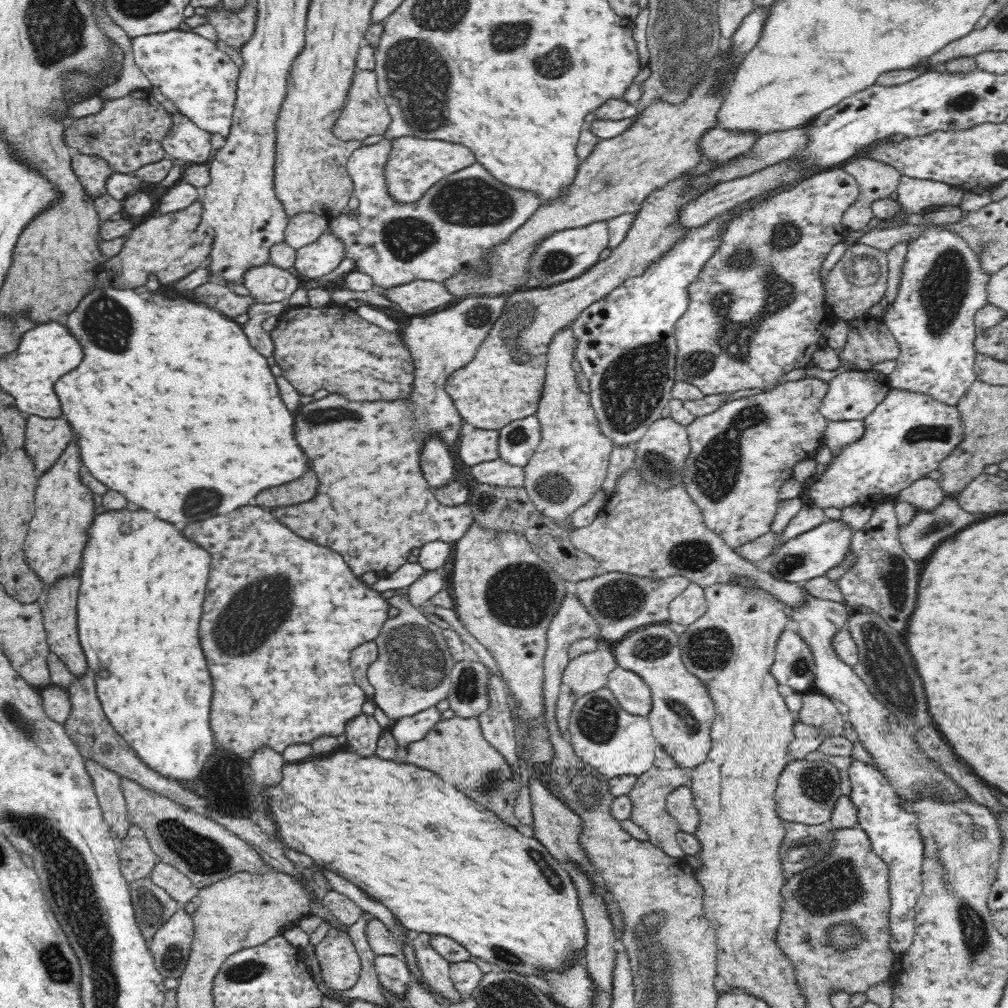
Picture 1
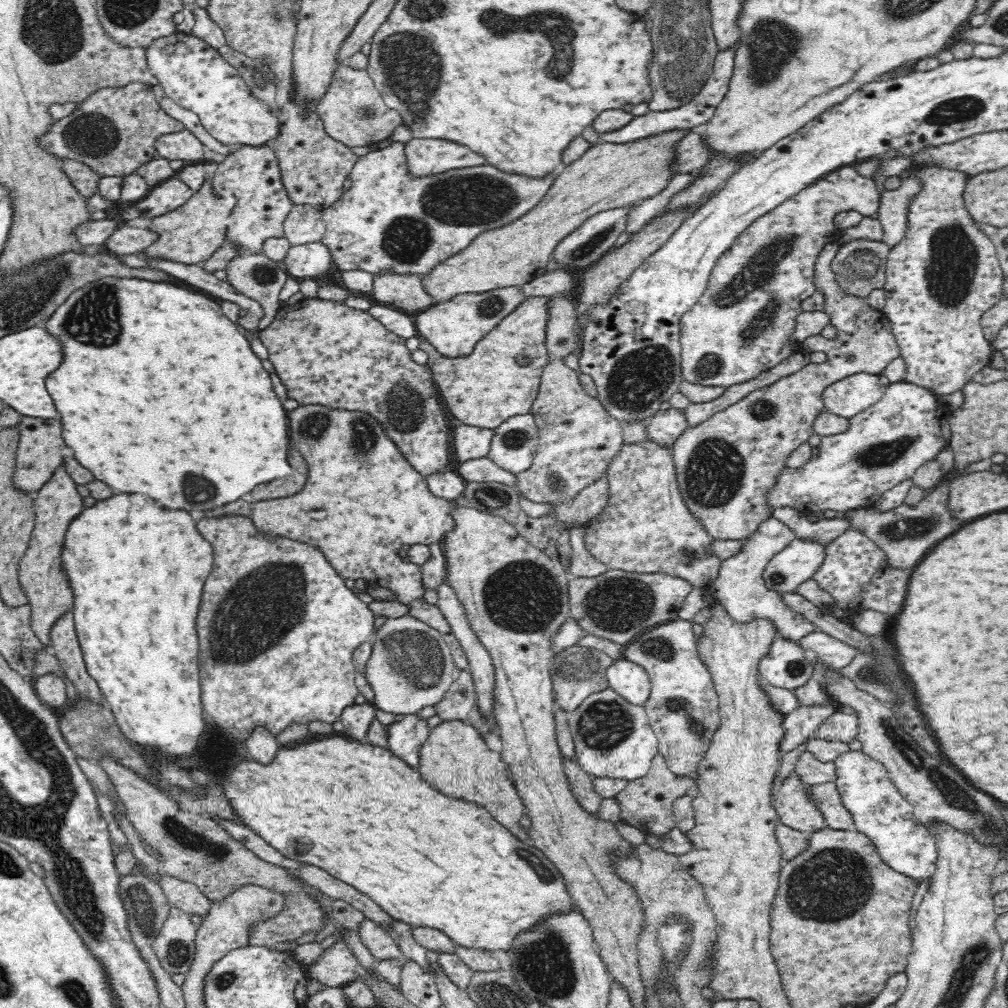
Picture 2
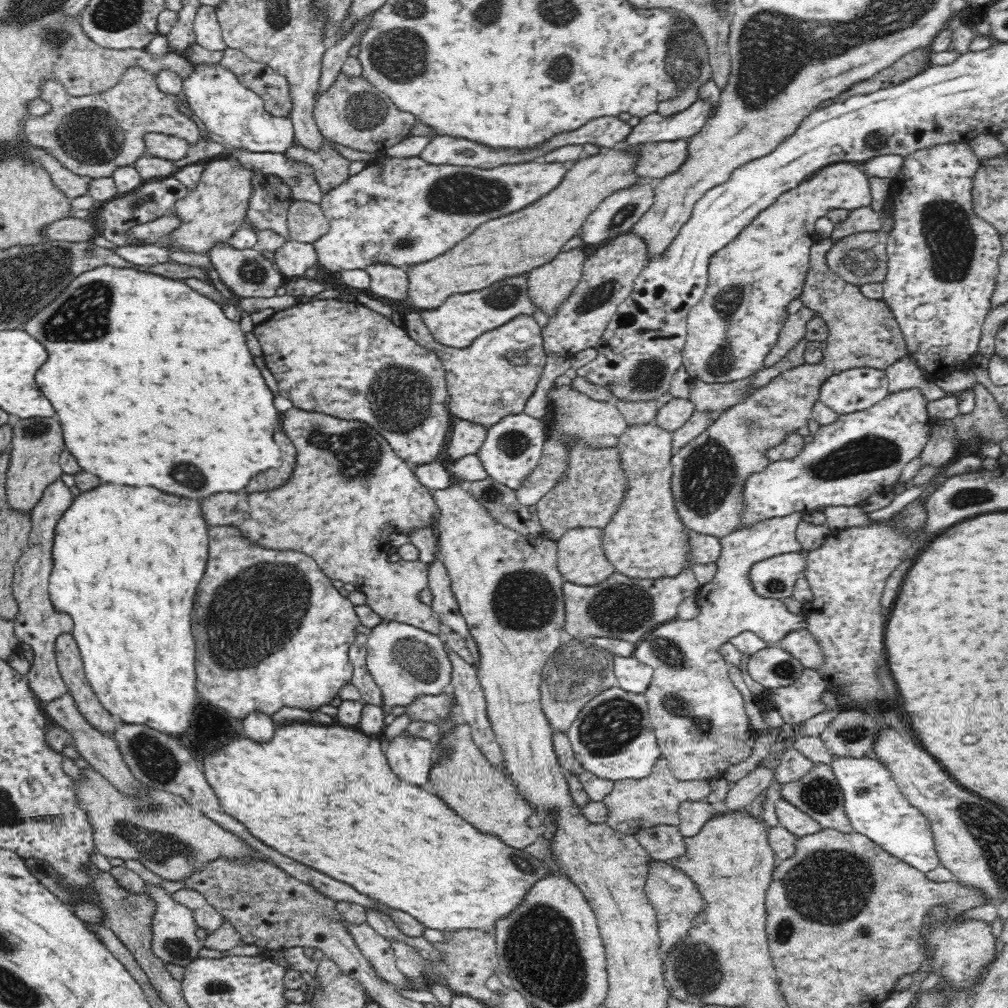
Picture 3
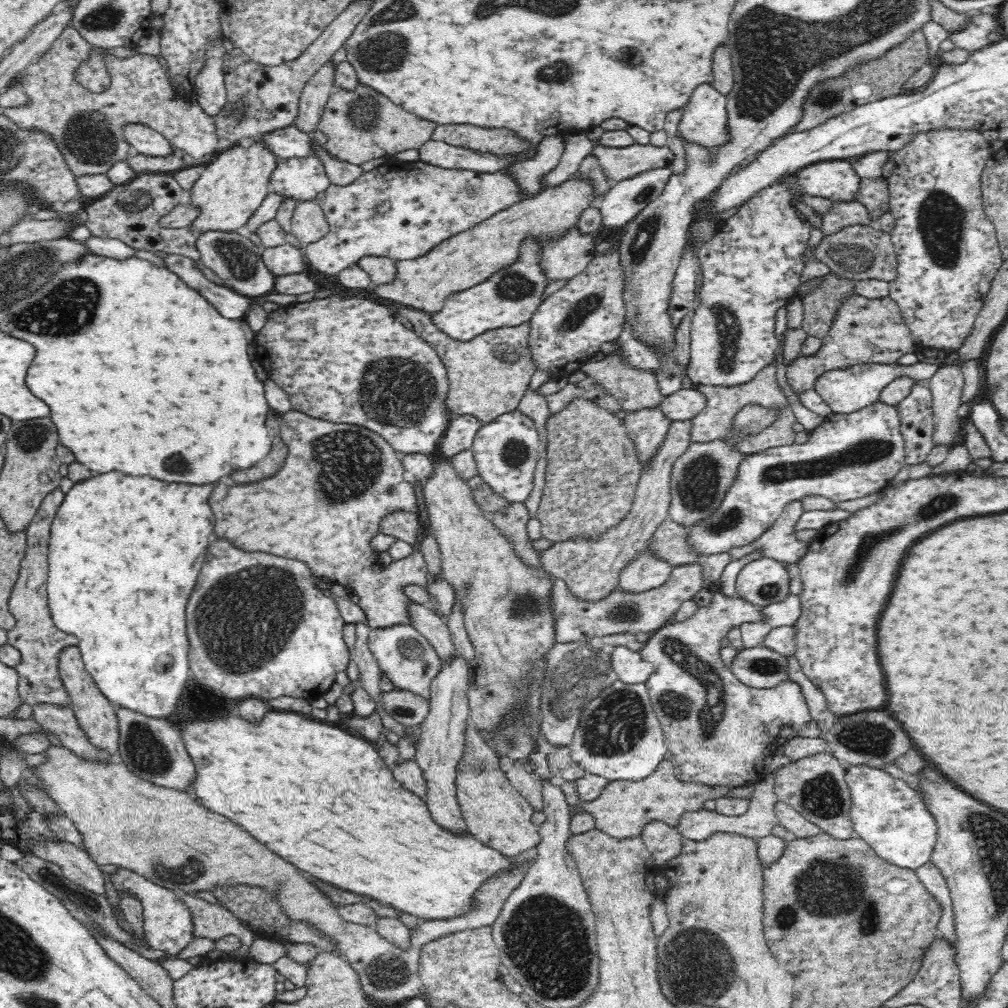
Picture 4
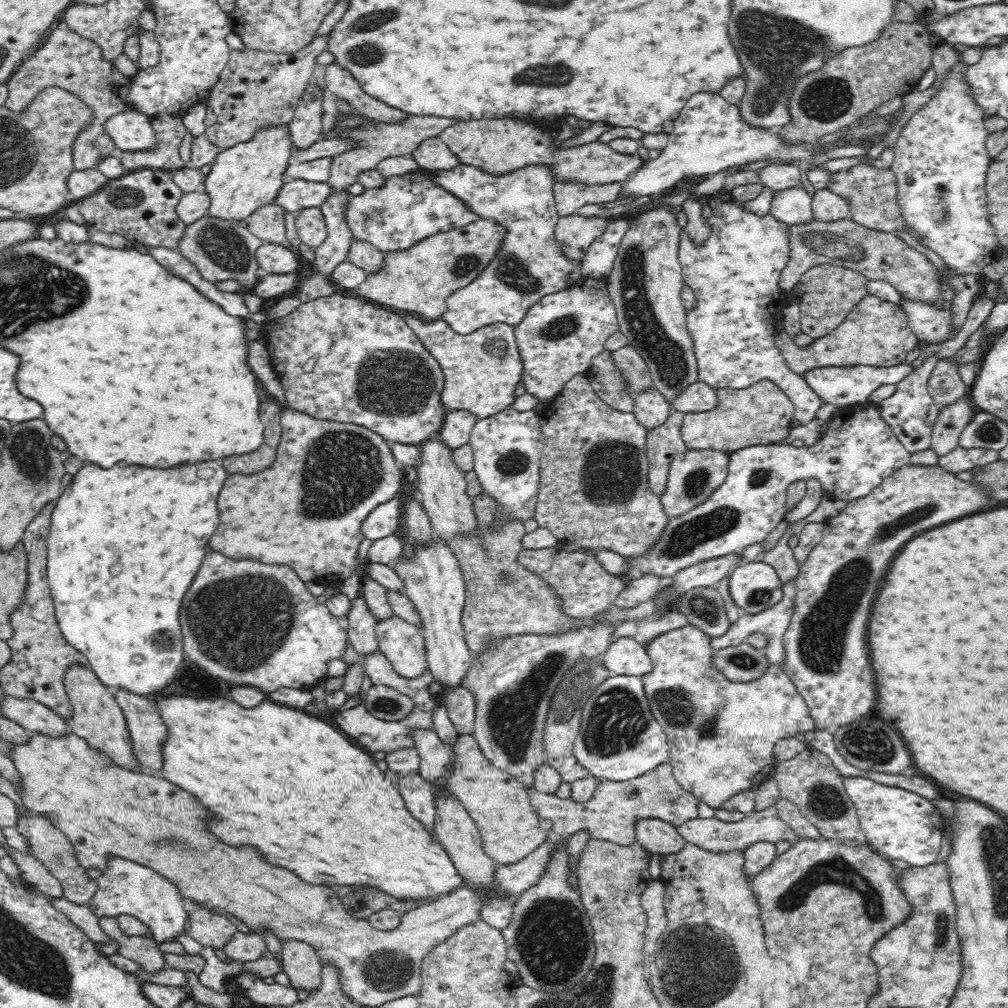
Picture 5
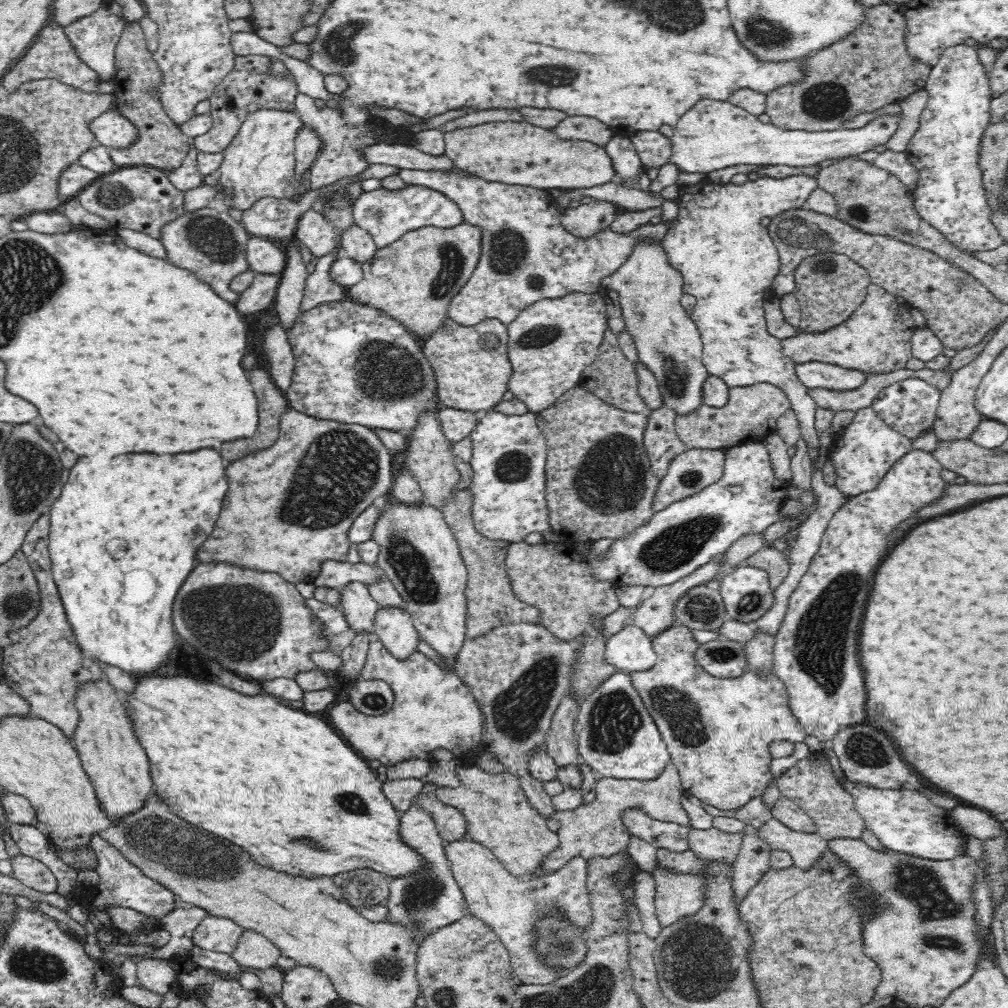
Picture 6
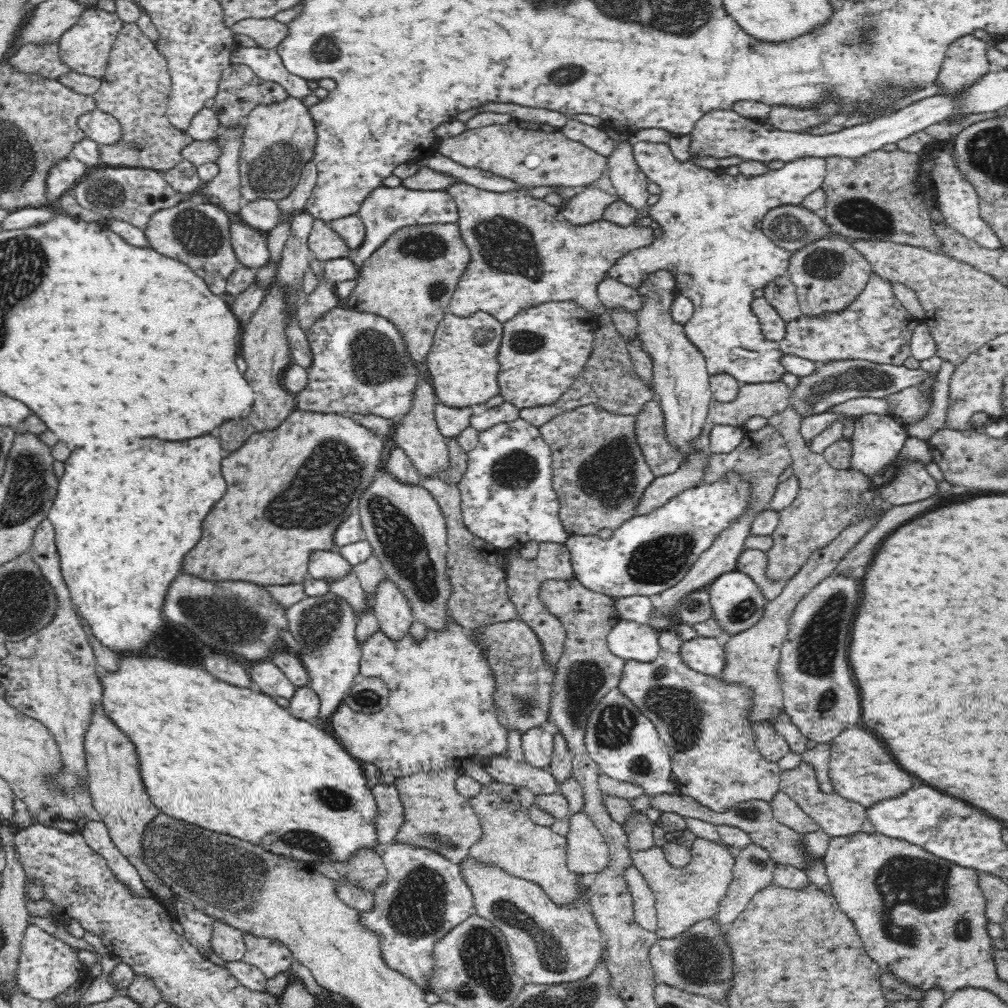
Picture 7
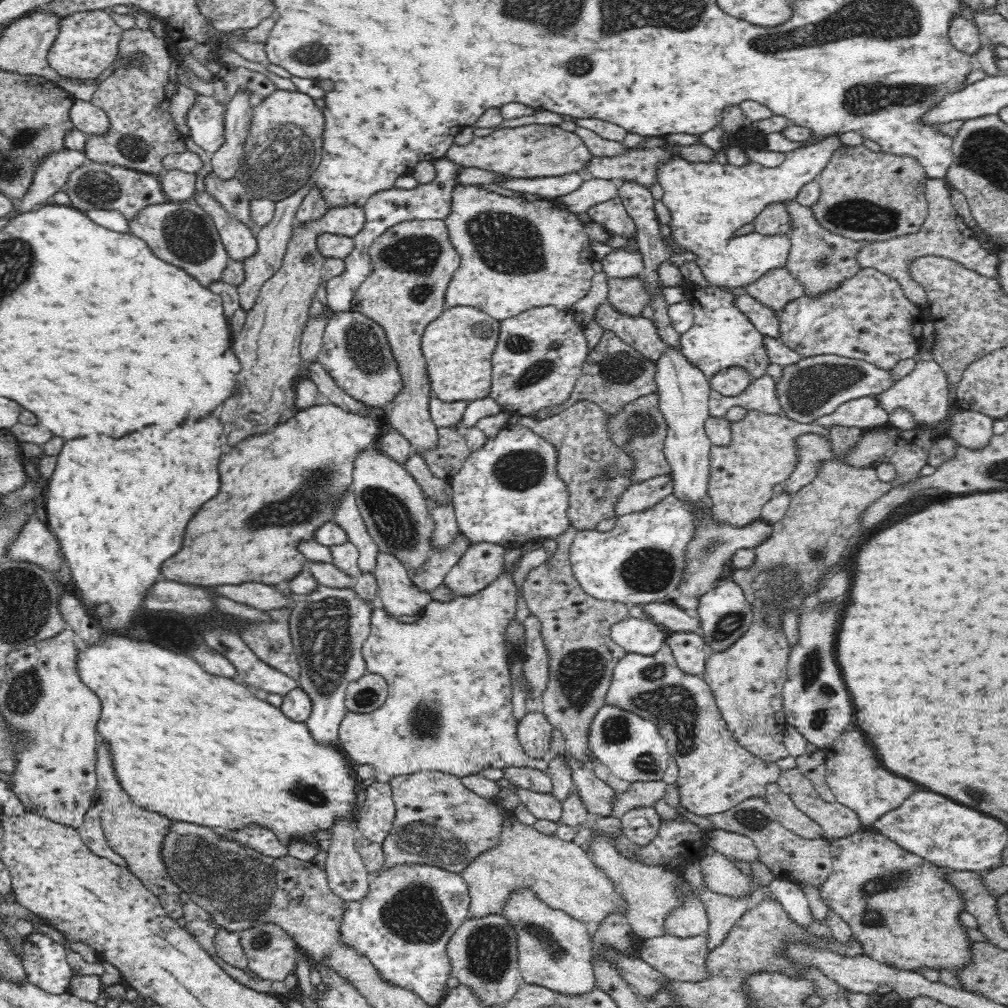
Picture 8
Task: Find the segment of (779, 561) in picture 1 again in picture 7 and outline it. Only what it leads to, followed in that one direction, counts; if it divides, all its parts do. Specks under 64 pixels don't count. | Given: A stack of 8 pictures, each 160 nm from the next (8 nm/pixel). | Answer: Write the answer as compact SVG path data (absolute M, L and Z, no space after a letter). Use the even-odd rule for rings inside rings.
M736 570L725 572L722 576L713 580L707 589L710 607L712 607L713 611L713 619L722 628L722 640L752 628L762 619L764 608L768 602L764 599L764 595L758 585L743 572Z

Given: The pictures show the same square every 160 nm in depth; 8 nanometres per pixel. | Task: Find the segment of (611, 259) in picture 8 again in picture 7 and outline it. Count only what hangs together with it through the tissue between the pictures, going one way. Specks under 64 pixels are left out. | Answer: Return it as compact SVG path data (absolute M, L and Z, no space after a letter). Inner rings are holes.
M804 156L790 162L784 162L782 168L768 170L758 176L716 174L713 170L700 166L668 166L668 168L640 168L650 182L660 187L659 201L638 211L637 218L642 218L645 211L661 225L662 236L648 246L640 246L622 258L618 258L606 274L625 286L642 290L646 287L650 273L656 271L672 272L677 292L688 297L693 304L692 318L683 324L684 335L690 343L704 355L706 368L710 376L730 374L741 384L780 381L780 376L787 370L780 365L780 343L768 340L762 334L758 317L750 309L754 300L752 292L763 288L769 281L783 276L787 272L791 253L772 242L761 230L754 227L764 218L771 208L782 205L800 205L803 198L816 189L822 189L826 176L826 158Z

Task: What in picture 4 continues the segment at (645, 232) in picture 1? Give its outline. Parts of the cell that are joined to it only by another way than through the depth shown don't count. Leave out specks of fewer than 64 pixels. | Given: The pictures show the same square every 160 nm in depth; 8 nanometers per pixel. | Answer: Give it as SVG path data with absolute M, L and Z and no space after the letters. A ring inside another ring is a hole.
M402 306L395 315L406 328L427 340L444 363L449 384L445 403L451 415L472 415L488 424L497 416L517 409L536 370L528 350L528 323L487 330L472 340L460 341L442 332L433 323L431 314L424 311Z

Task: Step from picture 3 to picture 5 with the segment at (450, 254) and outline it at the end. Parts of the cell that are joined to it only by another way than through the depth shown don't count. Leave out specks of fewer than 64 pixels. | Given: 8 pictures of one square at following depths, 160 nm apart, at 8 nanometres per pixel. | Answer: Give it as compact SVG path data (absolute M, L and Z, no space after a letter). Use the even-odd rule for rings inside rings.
M478 219L448 232L432 234L406 250L385 252L380 269L368 275L356 292L378 306L406 310L427 322L438 321L446 312L447 298L480 275L496 256L502 238L504 227L492 219Z

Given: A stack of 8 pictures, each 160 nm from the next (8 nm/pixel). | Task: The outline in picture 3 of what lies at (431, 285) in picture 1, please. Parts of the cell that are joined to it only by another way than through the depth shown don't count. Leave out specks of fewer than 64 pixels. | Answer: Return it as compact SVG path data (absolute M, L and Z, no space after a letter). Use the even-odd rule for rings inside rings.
M368 264L364 270L370 276L369 294L377 294L390 300L405 300L408 292L407 272L403 267L391 264Z

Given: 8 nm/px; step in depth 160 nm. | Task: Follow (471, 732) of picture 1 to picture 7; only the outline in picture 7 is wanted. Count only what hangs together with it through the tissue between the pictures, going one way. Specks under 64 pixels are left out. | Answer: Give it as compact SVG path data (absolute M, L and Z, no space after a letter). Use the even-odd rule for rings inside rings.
M494 783L482 785L481 793L474 798L469 798L472 808L479 816L483 835L482 838L472 845L469 850L469 857L478 861L480 865L496 867L506 871L516 878L523 878L539 884L543 891L558 905L558 907L575 907L580 900L588 897L588 887L581 883L581 875L572 872L567 865L567 838L556 834L550 827L540 826L530 818L529 811L526 811L518 800L517 787L512 784Z

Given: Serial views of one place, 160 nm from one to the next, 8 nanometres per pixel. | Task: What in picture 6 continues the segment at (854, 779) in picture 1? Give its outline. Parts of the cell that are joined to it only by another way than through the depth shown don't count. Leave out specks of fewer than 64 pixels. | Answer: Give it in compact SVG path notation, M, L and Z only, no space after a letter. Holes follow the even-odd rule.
M844 780L843 787L854 797L855 809L864 820L865 828L872 830L885 848L939 861L967 856L965 845L968 841L968 835L950 820L950 810L938 808L924 792L920 792L920 790L904 790L904 788L879 789L864 787L864 785L854 785L848 780Z

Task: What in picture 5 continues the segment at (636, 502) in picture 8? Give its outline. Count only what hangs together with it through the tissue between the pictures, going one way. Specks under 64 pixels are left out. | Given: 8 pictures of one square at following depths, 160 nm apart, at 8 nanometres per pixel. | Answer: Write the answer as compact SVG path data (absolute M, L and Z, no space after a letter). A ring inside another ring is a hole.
M687 449L675 456L669 466L666 489L660 496L662 507L669 519L692 511L692 508L705 502L725 482L728 460L728 453L705 449Z

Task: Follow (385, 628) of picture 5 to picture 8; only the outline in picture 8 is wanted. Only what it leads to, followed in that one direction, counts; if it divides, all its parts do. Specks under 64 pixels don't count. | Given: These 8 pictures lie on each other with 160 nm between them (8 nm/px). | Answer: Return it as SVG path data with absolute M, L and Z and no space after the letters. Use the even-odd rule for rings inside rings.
M379 550L373 573L379 584L383 608L396 619L399 616L418 616L433 601L430 593L412 584L407 567L392 553Z

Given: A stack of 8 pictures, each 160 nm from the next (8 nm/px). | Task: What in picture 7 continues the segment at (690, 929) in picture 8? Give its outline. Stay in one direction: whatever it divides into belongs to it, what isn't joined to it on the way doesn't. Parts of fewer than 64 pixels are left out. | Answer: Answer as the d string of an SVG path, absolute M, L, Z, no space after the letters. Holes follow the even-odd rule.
M696 837L690 848L690 861L682 868L673 867L666 860L665 854L661 850L660 842L648 850L632 850L628 848L628 853L630 853L630 857L632 857L633 870L644 875L644 878L655 894L655 907L657 910L657 929L655 933L659 938L671 939L677 937L701 920L712 919L716 916L718 902L722 900L722 896L726 896L733 879L733 870L735 869L733 853L735 851L732 847L730 848L728 851L728 847L725 845Z

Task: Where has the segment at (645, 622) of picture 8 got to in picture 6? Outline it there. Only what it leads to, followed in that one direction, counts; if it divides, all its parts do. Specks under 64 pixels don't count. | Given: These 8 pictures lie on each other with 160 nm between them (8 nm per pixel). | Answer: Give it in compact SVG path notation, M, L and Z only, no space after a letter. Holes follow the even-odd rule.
M631 622L607 639L605 657L608 664L630 672L648 670L657 661L652 637Z

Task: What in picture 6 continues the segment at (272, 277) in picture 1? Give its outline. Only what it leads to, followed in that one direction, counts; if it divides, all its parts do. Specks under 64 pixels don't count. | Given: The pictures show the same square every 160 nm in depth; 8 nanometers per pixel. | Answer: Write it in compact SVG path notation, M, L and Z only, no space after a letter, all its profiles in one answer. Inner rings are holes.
M204 207L198 210L185 210L182 216L170 220L160 230L158 240L166 249L166 259L180 268L185 268L209 284L212 290L224 300L230 300L234 291L230 283L242 272L249 270L244 244L248 240L249 232L243 227L241 221L236 221L226 211Z

